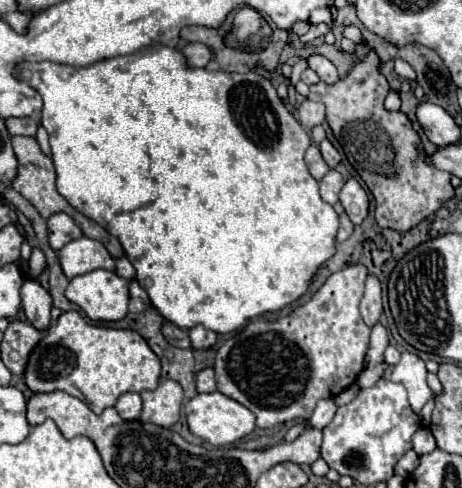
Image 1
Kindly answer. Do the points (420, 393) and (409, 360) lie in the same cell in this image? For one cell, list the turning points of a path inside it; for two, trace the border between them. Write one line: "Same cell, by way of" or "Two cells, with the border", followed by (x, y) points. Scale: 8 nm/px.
Same cell, by way of (423, 390)

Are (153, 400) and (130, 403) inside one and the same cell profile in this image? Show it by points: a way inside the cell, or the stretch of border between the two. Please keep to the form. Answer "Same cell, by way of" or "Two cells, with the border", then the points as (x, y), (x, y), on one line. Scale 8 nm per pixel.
Two cells, with the border (139, 420), (143, 409), (143, 403), (140, 394)

